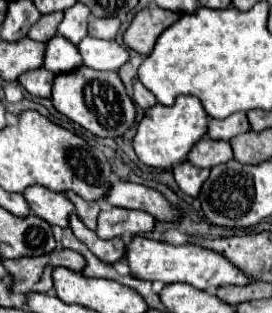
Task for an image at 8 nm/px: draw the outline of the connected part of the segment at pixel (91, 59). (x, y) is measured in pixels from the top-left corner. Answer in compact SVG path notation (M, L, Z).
M86 36L86 40L78 44L78 50L82 54L84 66L106 72L120 70L120 66L124 66L130 58L128 50L120 46L116 40L100 40L92 36Z

